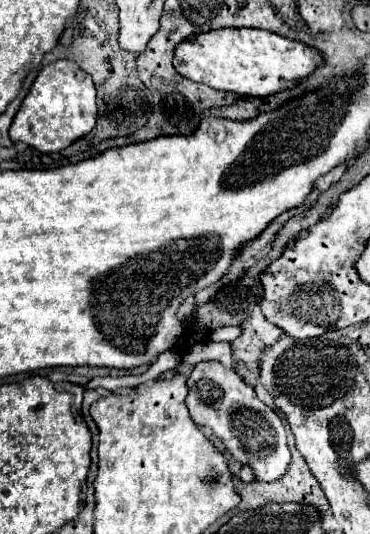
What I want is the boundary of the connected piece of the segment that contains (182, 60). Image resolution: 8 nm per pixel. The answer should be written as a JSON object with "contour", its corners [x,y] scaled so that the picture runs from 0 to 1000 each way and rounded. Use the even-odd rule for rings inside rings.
{"contour":[[[581,54],[532,66],[527,77],[484,81],[468,122],[495,144],[576,167],[624,170],[646,182],[727,182],[835,144],[873,122],[873,103],[851,88],[711,54]]]}

